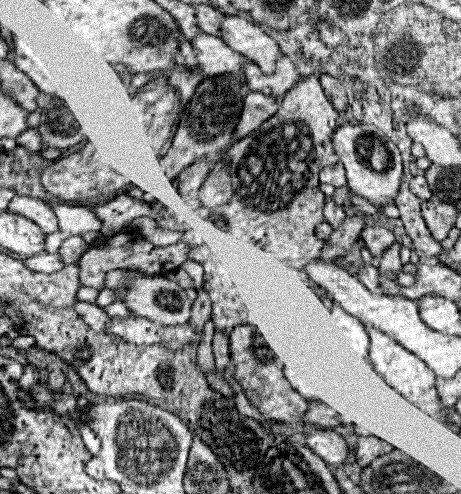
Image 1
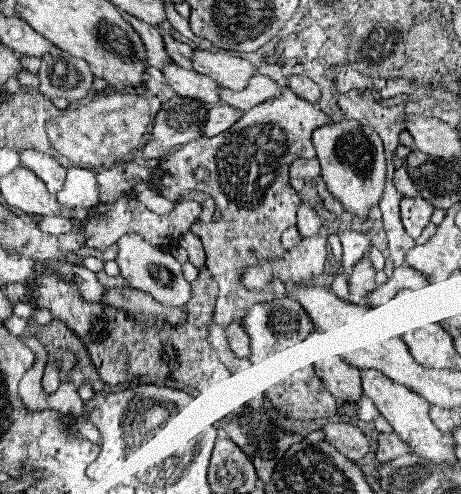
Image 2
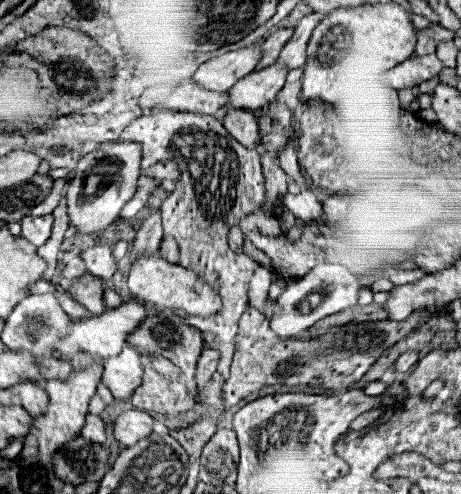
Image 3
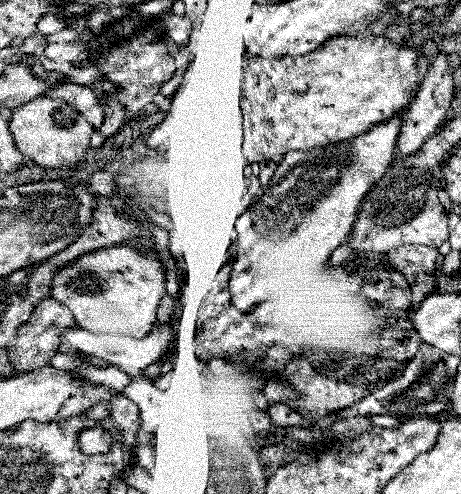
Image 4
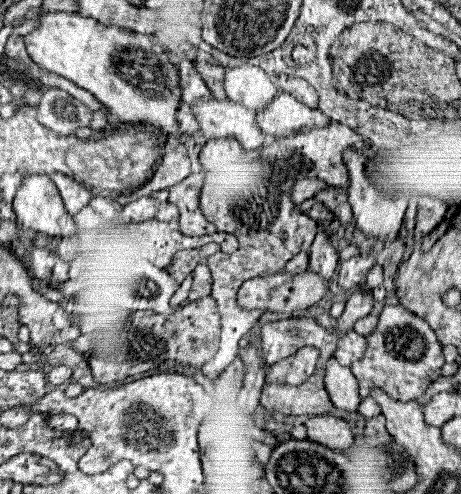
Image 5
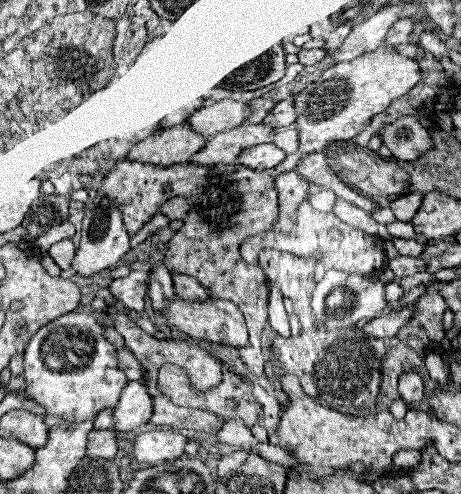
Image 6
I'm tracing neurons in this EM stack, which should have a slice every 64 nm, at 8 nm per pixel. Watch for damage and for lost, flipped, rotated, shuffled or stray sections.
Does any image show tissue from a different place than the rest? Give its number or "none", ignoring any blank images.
4

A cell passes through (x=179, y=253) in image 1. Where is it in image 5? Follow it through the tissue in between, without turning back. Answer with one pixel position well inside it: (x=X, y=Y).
(x=160, y=242)

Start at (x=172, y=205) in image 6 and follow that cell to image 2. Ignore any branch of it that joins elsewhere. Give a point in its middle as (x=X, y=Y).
(x=309, y=171)

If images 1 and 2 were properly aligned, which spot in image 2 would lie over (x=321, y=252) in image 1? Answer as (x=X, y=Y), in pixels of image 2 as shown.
(x=294, y=263)

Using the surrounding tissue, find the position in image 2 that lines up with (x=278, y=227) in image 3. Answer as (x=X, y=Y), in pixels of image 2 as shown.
(x=169, y=194)

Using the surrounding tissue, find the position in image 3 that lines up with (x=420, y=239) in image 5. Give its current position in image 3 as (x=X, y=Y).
(x=40, y=246)

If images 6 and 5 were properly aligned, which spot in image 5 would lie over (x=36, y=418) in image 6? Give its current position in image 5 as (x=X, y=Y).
(x=433, y=402)

